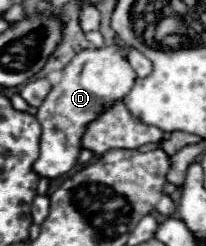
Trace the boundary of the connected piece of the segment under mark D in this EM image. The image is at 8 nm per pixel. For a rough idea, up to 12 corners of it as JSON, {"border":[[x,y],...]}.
{"border":[[122,48],[76,54],[42,106],[42,178],[66,174],[136,80]]}

